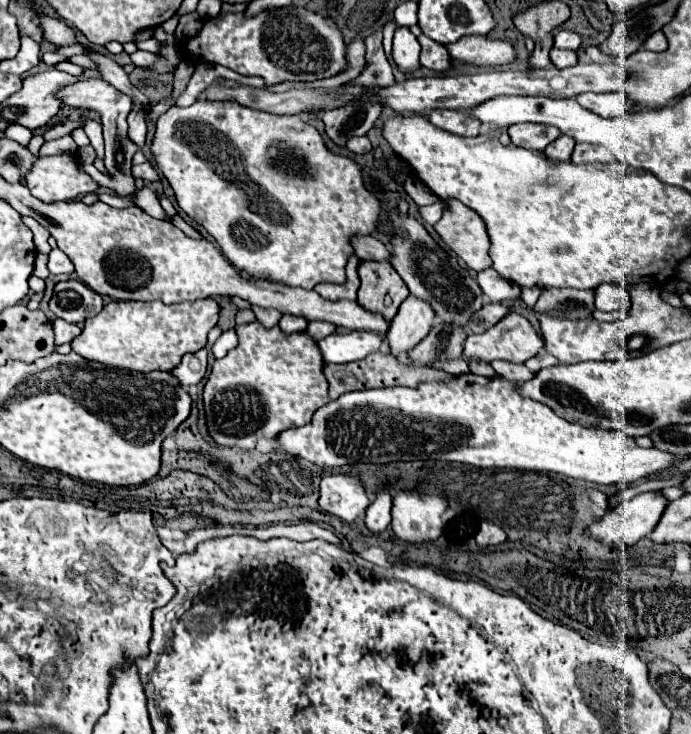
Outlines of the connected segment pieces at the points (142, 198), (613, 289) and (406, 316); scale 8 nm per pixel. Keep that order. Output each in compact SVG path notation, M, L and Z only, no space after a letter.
M142 188L142 190L138 192L136 204L138 204L146 214L150 214L150 216L154 216L154 218L160 218L160 220L168 220L166 214L164 214L164 210L162 210L162 206L160 206L160 202L158 202L158 196L156 196L150 188Z
M600 284L596 288L596 308L604 312L614 312L630 308L630 296L620 284Z
M408 296L402 302L398 314L390 320L382 350L390 352L394 358L402 358L430 332L432 322L434 312L430 306L426 306L426 302L418 302L418 298Z

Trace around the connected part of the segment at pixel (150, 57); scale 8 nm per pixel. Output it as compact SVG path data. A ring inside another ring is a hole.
M142 50L134 52L130 58L132 58L132 62L134 62L136 66L152 66L152 64L156 64L156 62L162 60L160 54L152 54L152 52Z

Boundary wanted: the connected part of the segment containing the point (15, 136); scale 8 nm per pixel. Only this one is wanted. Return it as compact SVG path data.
M10 124L10 126L4 130L4 136L6 136L6 138L12 138L12 140L16 140L16 142L20 142L20 144L26 146L26 144L32 140L34 132L32 132L30 128L20 126L20 124Z

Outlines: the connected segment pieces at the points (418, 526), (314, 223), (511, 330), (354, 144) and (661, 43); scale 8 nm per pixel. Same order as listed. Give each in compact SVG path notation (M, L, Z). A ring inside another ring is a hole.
M398 492L392 500L392 522L390 528L396 538L420 544L434 542L442 534L442 514L448 502L430 494Z
M196 100L192 106L186 106L186 108L172 106L164 116L160 116L160 120L156 124L156 134L152 138L150 152L156 162L156 168L170 182L180 210L188 218L198 222L216 240L222 254L226 256L226 260L230 260L232 266L236 266L240 272L246 272L252 278L266 278L272 282L282 282L286 286L298 286L304 290L312 290L320 282L344 284L346 282L346 264L348 264L348 258L354 254L350 238L356 234L370 236L380 228L380 220L384 214L382 200L376 196L376 192L366 188L364 178L362 178L362 166L348 156L334 154L326 146L320 132L314 126L302 122L300 116L278 116L278 114L270 114L270 112L262 112L262 110L252 110L248 106L238 104L236 100ZM230 150L240 152L240 158L242 158L240 164L236 164L236 160L230 160Z
M508 312L498 324L494 324L490 330L486 330L484 334L470 334L464 342L464 354L462 358L468 360L482 360L482 362L494 362L494 360L508 360L508 362L526 362L528 358L532 358L534 354L544 350L544 342L542 338L536 334L536 330L532 328L532 324L516 314L516 312Z
M354 136L346 142L348 150L356 152L356 154L362 154L362 152L368 152L370 150L370 140L366 136Z
M656 32L652 34L650 38L646 38L646 42L642 44L644 50L654 50L654 52L664 52L668 48L668 42L666 42L666 36L662 32Z

